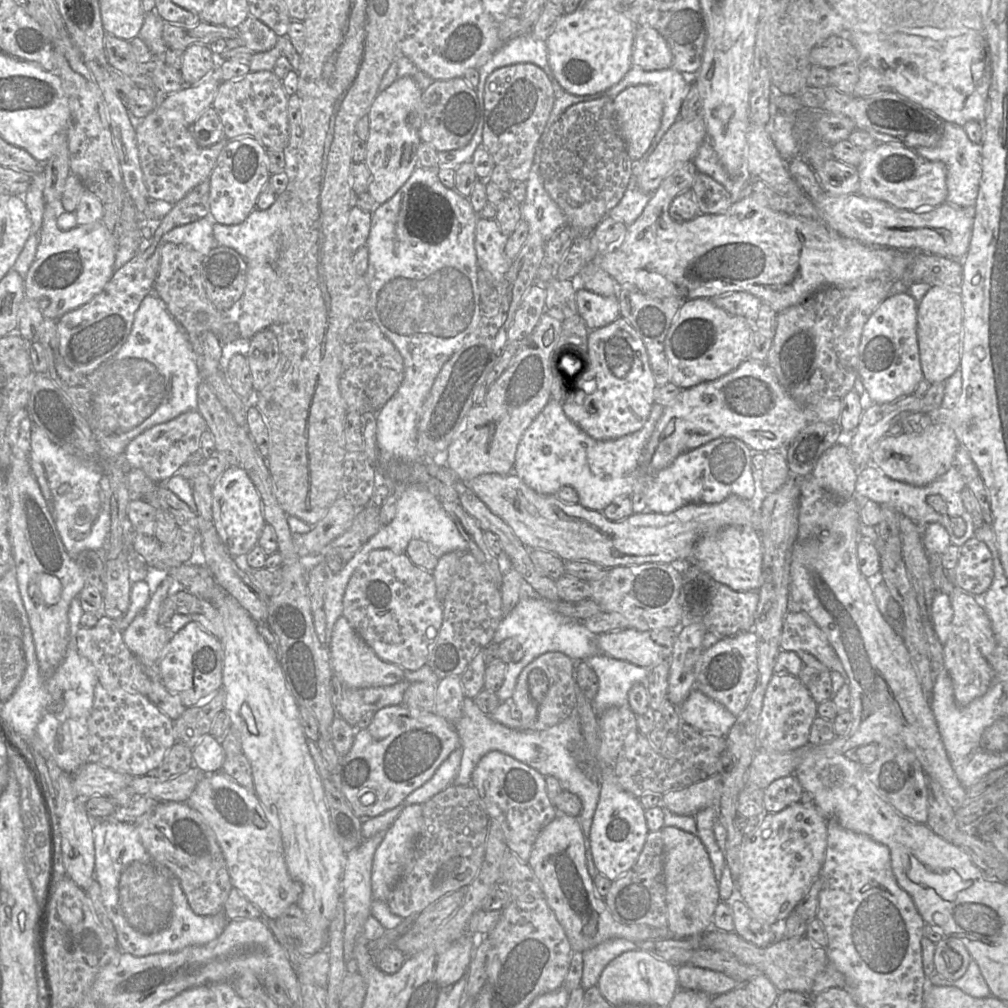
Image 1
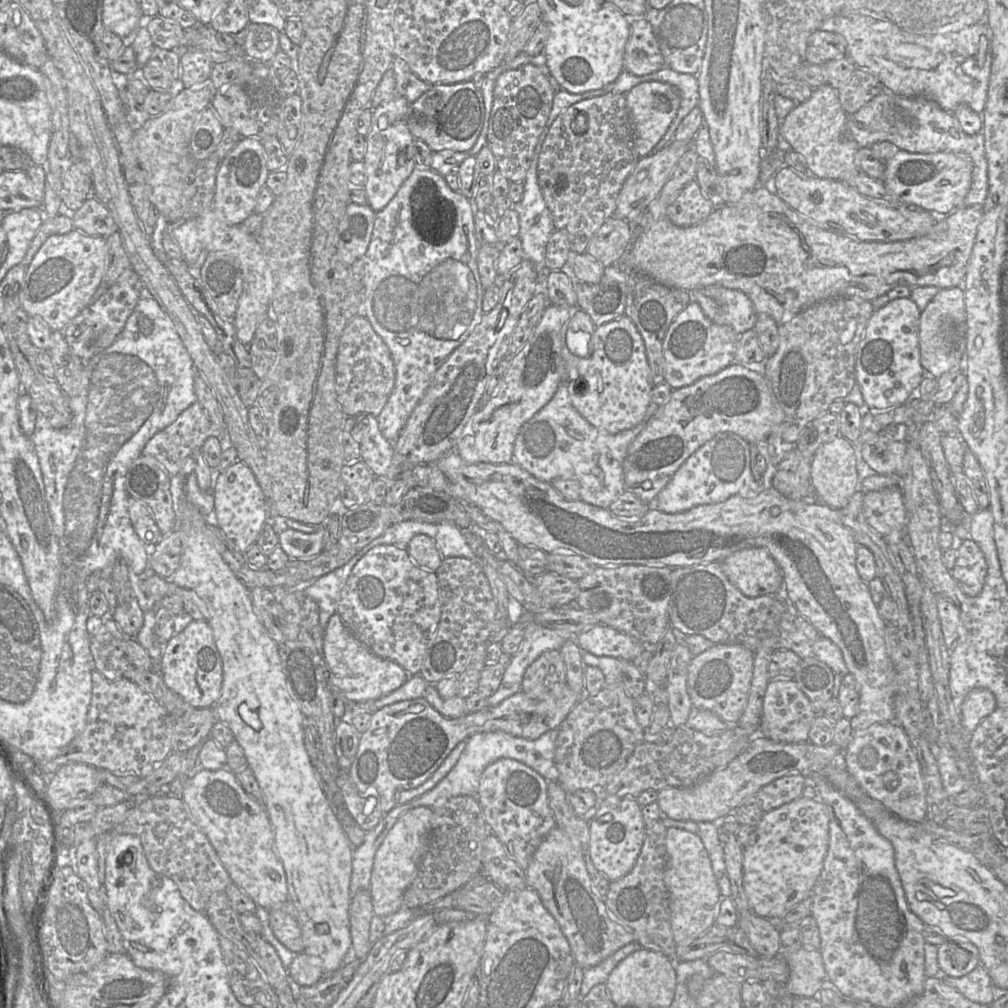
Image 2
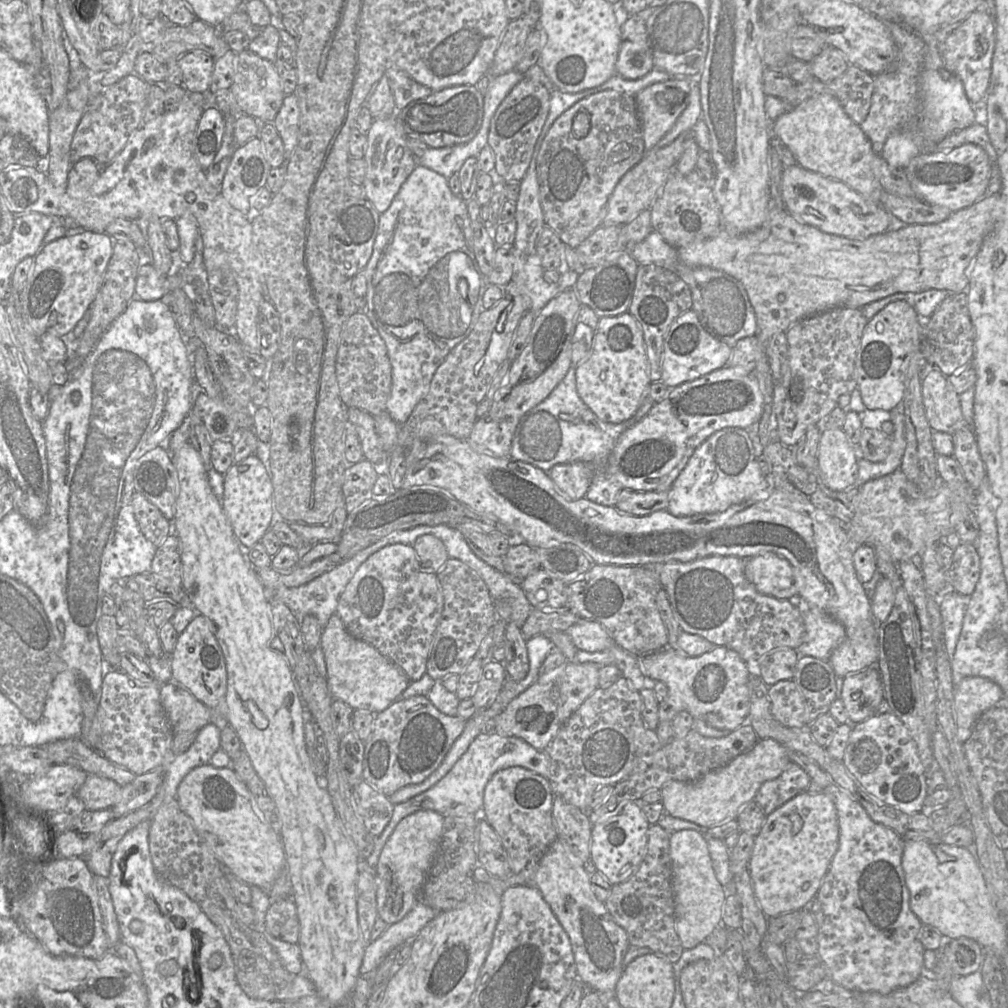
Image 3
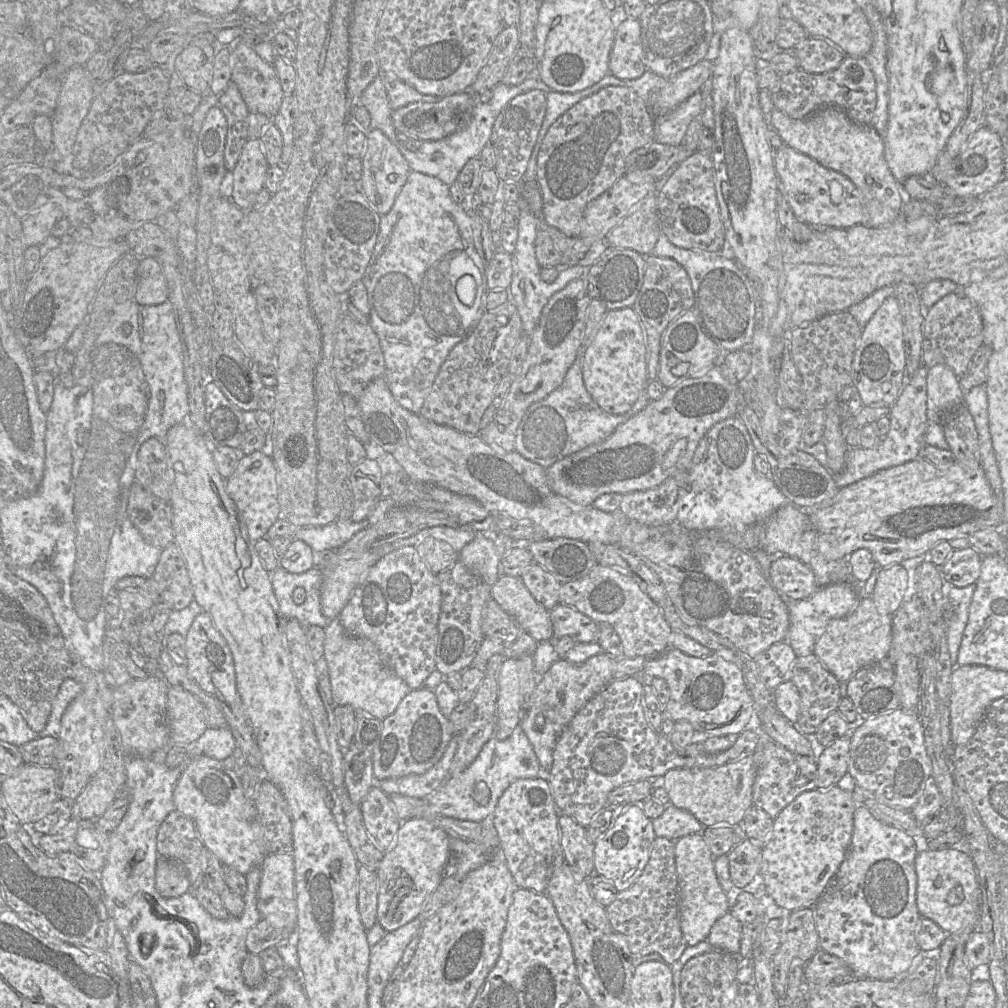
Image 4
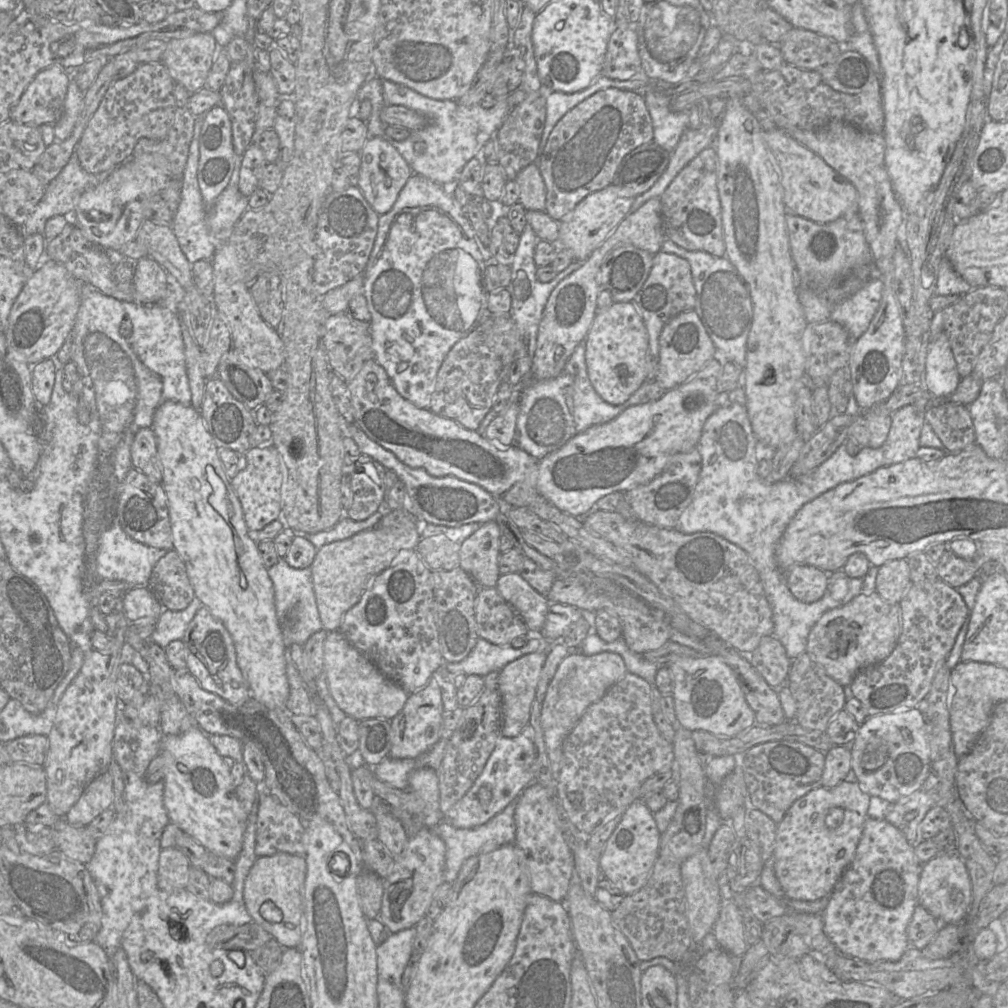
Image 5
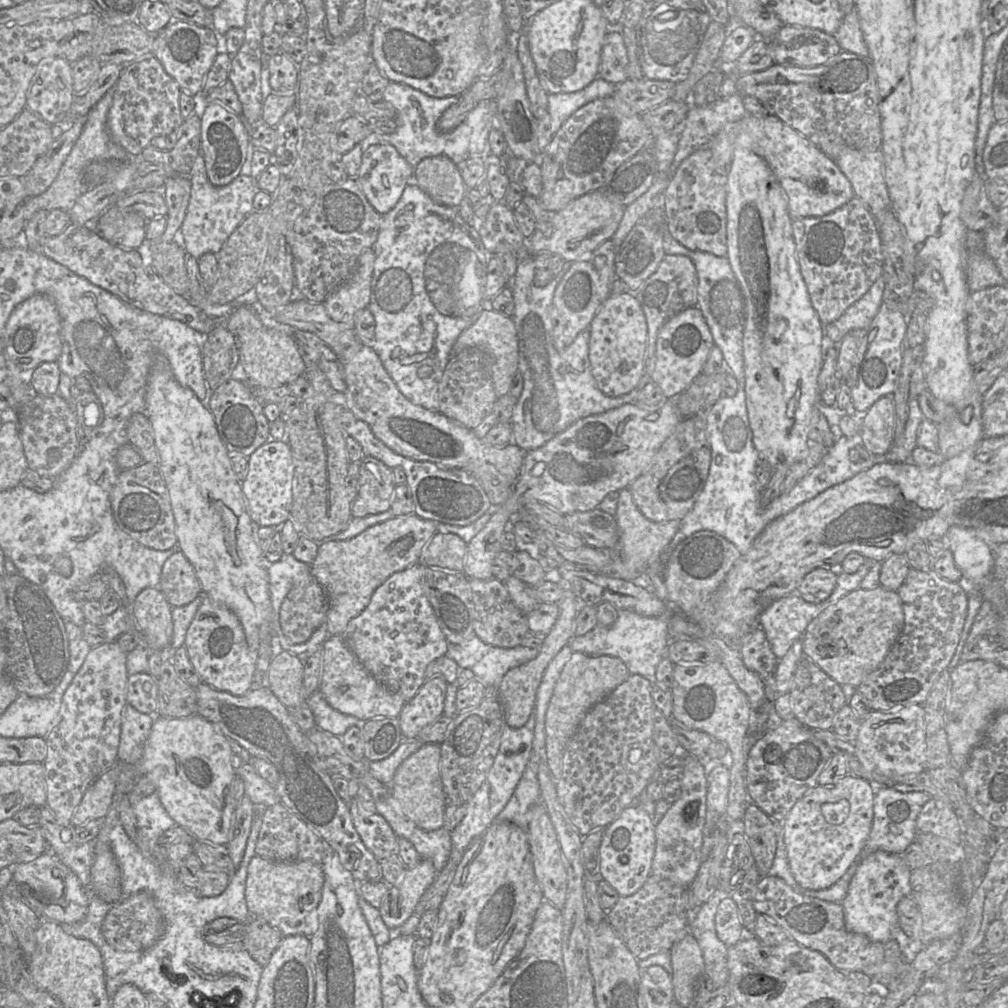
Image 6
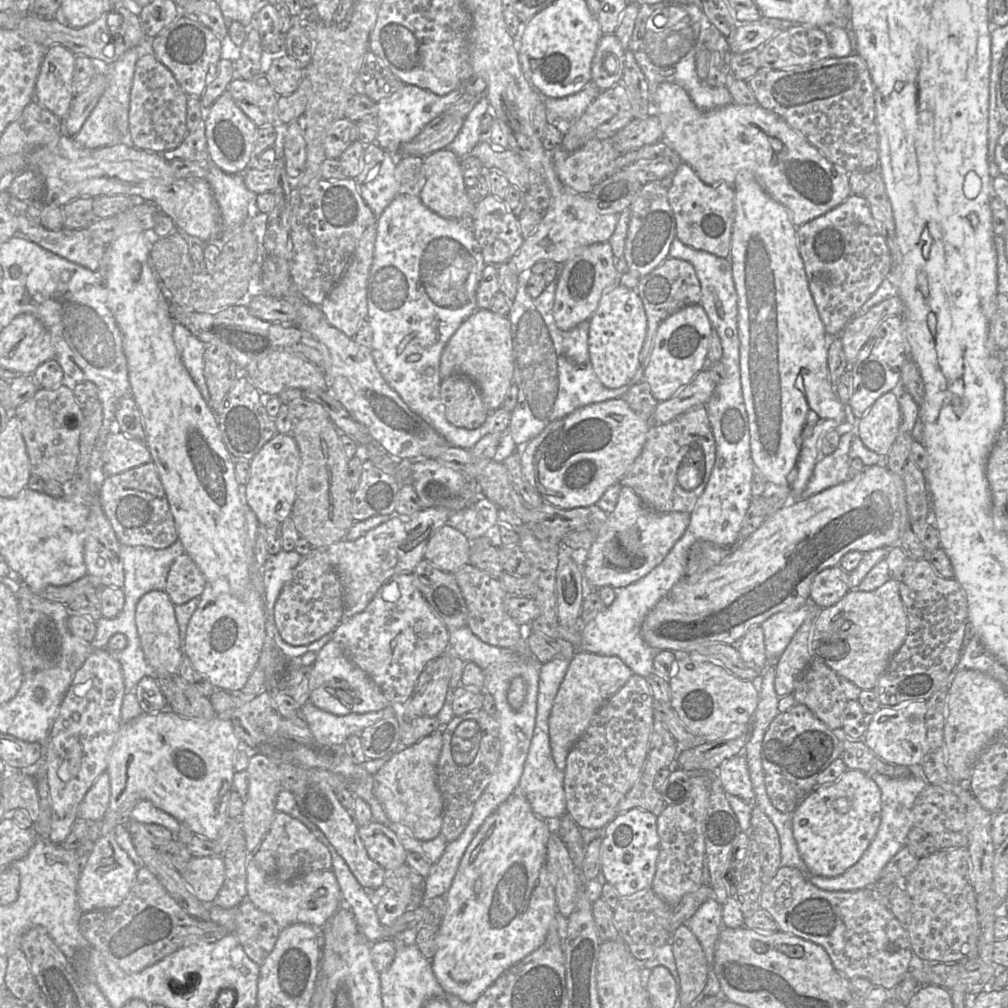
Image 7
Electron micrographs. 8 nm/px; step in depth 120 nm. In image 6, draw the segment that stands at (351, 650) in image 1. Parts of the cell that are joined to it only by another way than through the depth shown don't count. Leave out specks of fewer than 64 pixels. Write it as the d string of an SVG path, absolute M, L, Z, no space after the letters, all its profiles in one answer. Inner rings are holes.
M329 635L321 650L323 654L323 673L319 691L331 707L361 721L386 717L398 719L406 701L399 694L388 690L375 679L347 647L340 635Z

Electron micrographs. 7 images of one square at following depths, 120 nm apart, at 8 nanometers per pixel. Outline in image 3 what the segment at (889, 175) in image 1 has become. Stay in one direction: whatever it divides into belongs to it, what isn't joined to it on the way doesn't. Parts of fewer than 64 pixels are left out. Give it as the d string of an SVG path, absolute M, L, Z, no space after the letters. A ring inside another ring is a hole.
M967 143L950 151L925 151L913 158L904 171L917 198L955 212L985 196L992 164L982 147Z

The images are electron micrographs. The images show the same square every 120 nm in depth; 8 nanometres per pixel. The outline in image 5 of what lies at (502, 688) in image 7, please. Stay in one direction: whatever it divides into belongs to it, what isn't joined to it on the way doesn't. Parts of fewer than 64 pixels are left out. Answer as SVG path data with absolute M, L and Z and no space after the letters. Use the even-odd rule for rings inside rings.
M530 634L527 644L514 648L510 644L496 645L484 638L478 638L475 647L469 655L460 662L444 662L444 667L450 673L476 674L484 677L492 671L498 671L508 663L530 653L546 648L539 635Z

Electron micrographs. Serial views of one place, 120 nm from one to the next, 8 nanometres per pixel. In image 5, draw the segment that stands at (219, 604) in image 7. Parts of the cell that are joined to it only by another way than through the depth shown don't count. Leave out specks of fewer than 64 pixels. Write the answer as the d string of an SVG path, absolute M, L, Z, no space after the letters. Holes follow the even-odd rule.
M201 606L189 623L182 639L186 648L187 670L200 686L228 703L240 706L250 697L250 690L236 660L234 642L223 623L208 608Z

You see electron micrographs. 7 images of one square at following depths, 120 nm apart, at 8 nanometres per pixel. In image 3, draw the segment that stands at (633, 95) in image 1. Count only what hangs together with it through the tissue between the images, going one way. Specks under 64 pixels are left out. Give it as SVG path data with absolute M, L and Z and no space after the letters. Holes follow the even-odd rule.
M671 77L636 94L646 151L656 147L658 141L672 128L689 103L690 90L687 77Z

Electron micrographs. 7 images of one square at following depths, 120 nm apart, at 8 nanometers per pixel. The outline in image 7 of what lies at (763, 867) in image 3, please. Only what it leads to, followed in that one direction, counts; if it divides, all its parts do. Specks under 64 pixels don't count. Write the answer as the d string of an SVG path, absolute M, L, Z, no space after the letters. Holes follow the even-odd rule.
M848 769L835 782L818 785L793 812L793 834L799 854L812 874L839 876L863 855L881 821L881 791L860 770Z

